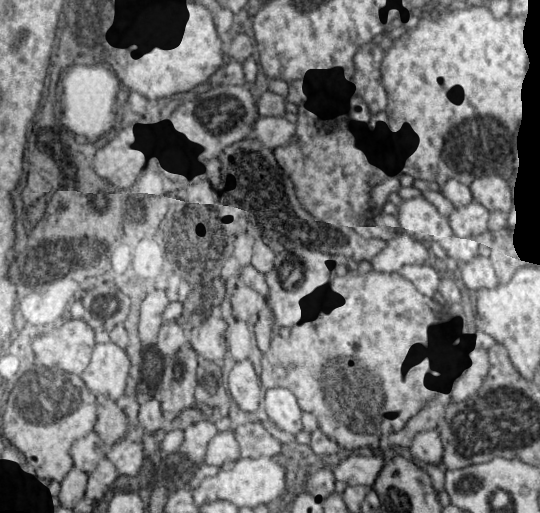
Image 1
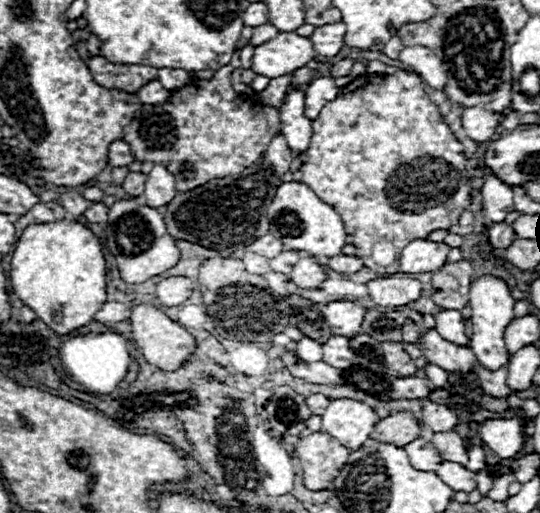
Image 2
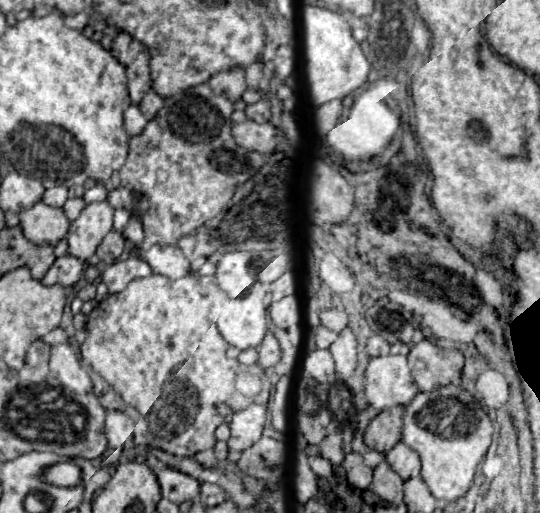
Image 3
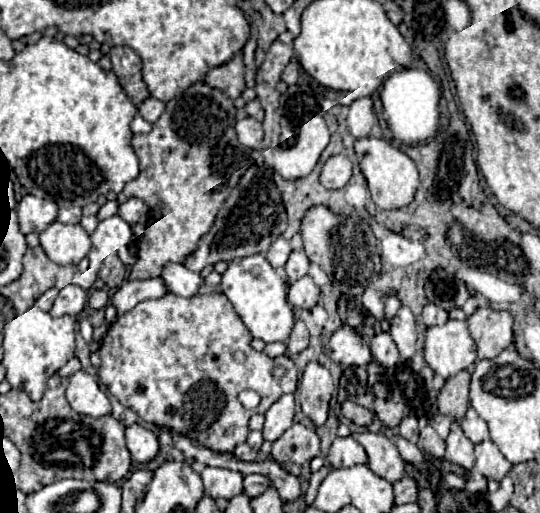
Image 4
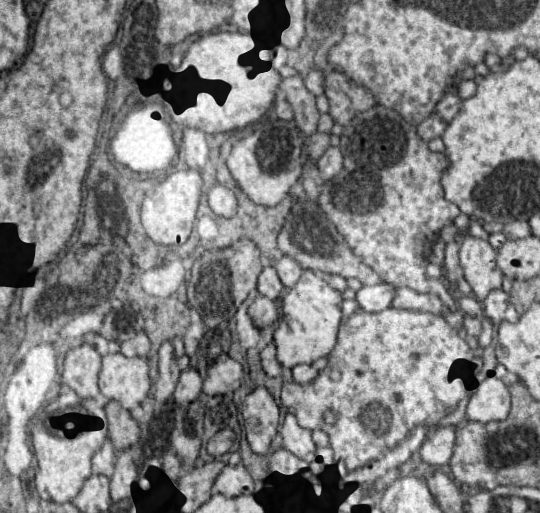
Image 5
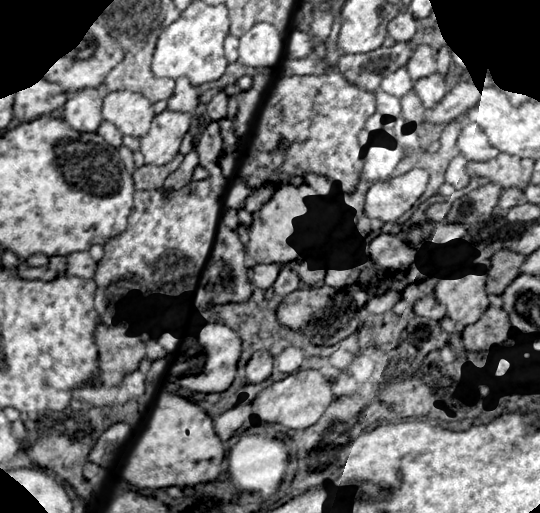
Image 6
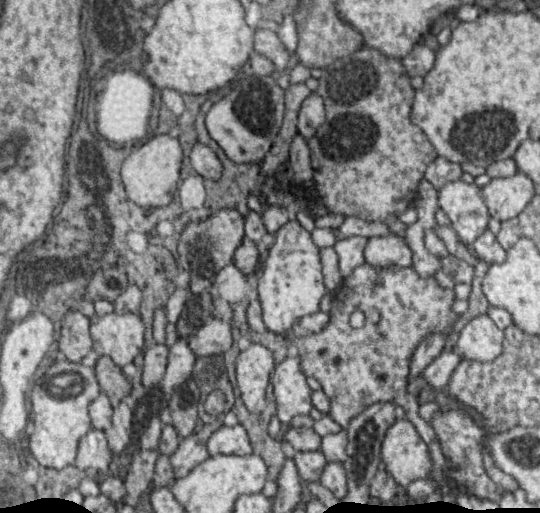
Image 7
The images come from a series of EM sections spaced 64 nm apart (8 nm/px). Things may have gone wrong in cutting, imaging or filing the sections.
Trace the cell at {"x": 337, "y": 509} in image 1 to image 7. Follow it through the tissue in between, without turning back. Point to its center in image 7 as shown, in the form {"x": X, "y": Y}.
{"x": 335, "y": 477}

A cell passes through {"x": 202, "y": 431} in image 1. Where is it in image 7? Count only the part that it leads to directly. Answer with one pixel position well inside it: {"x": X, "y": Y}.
{"x": 192, "y": 450}

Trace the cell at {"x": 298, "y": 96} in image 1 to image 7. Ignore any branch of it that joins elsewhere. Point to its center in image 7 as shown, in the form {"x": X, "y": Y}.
{"x": 323, "y": 37}

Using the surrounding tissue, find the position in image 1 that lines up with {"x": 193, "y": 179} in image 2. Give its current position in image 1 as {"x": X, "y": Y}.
{"x": 285, "y": 163}

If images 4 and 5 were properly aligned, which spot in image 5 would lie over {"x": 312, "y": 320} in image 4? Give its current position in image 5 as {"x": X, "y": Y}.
{"x": 259, "y": 344}

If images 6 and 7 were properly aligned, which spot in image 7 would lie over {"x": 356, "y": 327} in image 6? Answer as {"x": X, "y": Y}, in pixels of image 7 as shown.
{"x": 178, "y": 261}

